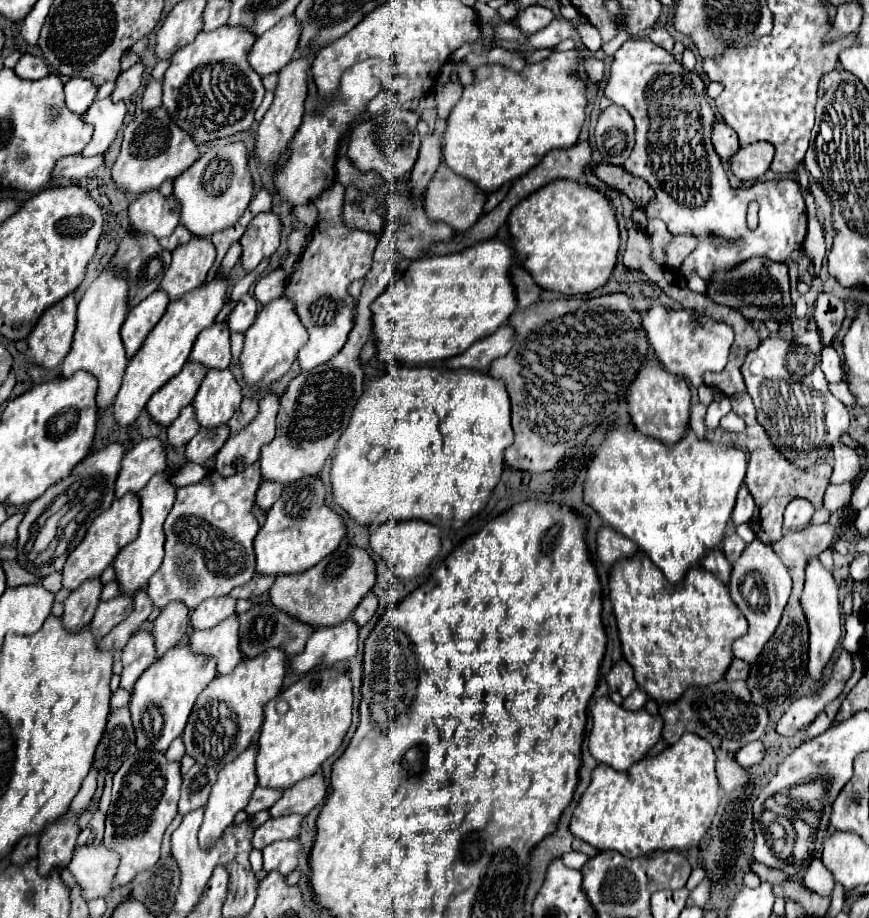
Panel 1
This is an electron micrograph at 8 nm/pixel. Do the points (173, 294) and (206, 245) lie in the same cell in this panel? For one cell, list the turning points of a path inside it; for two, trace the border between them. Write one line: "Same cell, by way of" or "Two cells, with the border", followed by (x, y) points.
Same cell, by way of (168, 284), (193, 251)

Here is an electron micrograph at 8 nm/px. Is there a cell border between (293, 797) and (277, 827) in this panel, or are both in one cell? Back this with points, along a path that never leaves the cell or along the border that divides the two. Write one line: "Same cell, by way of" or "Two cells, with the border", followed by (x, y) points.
Two cells, with the border (271, 817), (279, 818), (282, 816), (287, 816), (288, 814), (301, 814), (304, 817)

